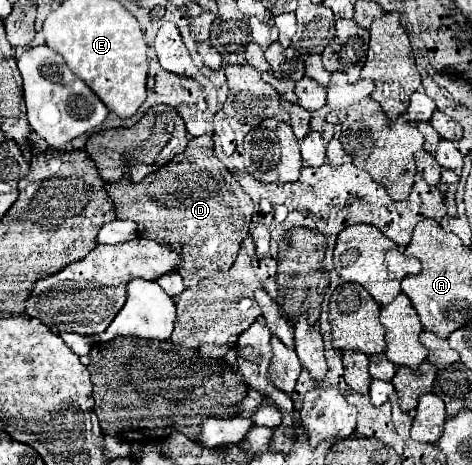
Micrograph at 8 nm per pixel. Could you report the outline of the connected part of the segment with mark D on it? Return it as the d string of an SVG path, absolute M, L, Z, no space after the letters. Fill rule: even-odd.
M207 135L189 139L183 153L175 155L173 161L147 175L143 181L131 183L129 179L121 179L117 183L107 183L105 191L115 203L117 219L135 221L139 237L167 243L181 255L179 273L185 287L195 287L199 281L217 277L231 269L237 259L241 241L249 235L253 201L247 193L243 193L241 185L227 171L227 167L215 157L213 139ZM231 217L235 217L237 223L237 239L227 243Z

